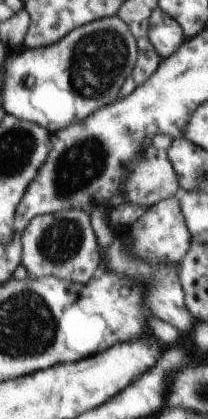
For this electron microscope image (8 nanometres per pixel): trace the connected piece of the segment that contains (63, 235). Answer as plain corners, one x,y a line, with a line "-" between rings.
82,208
38,215
23,232
23,262
30,278
56,276
88,284
100,269
102,254
91,215

